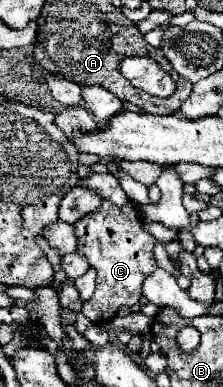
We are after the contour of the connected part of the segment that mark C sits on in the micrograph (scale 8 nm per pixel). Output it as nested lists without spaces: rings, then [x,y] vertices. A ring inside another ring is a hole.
[[[102,201],[98,211],[88,213],[74,225],[78,237],[78,253],[88,259],[88,263],[98,271],[96,291],[92,299],[82,305],[82,313],[102,325],[110,321],[120,307],[136,305],[142,295],[142,283],[148,275],[156,271],[154,245],[156,239],[142,227],[142,219],[136,211],[136,205],[128,201],[124,207],[116,207],[110,201]]]

